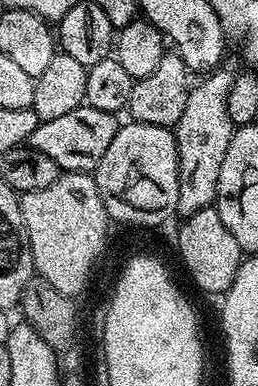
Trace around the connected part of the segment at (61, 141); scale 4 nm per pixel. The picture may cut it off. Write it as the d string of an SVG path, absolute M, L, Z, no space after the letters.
M83 106L63 114L60 118L43 120L32 130L28 141L29 147L40 150L42 154L48 154L52 162L62 172L84 172L93 173L98 167L100 158L104 158L104 150L116 138L120 127L119 117L113 112L96 110L89 106Z

